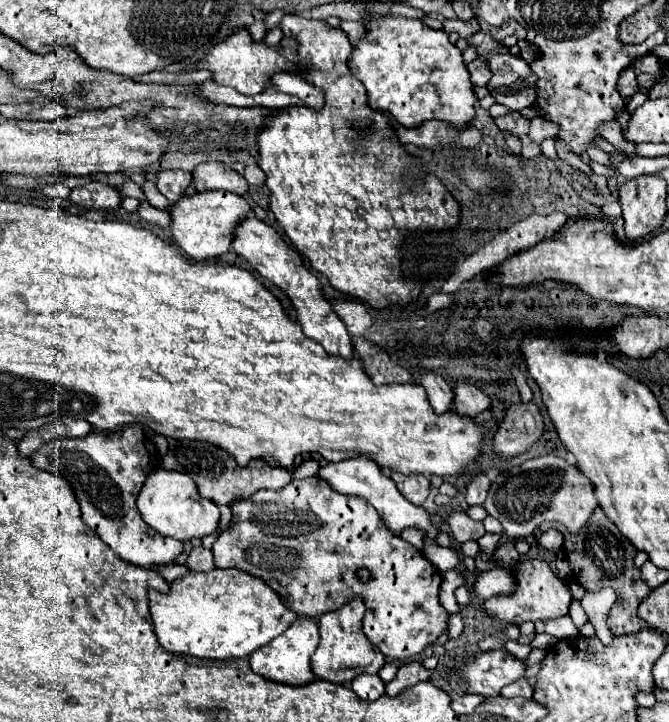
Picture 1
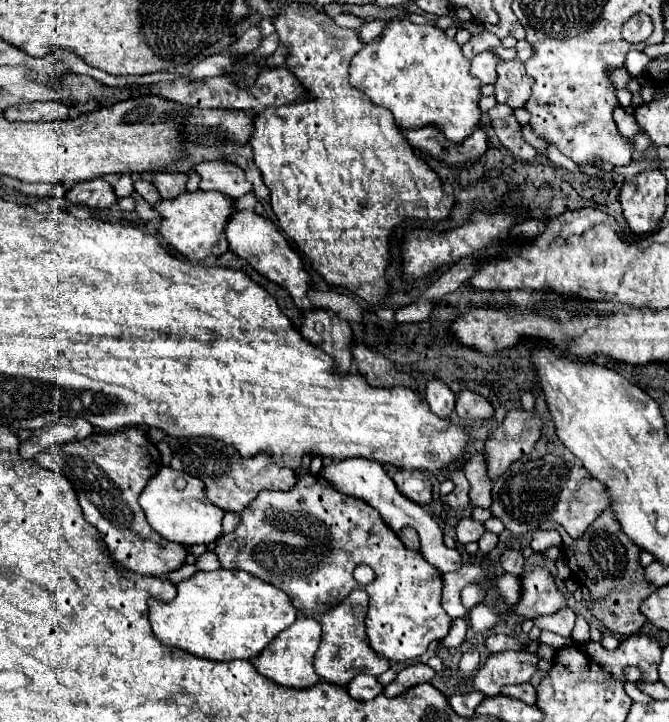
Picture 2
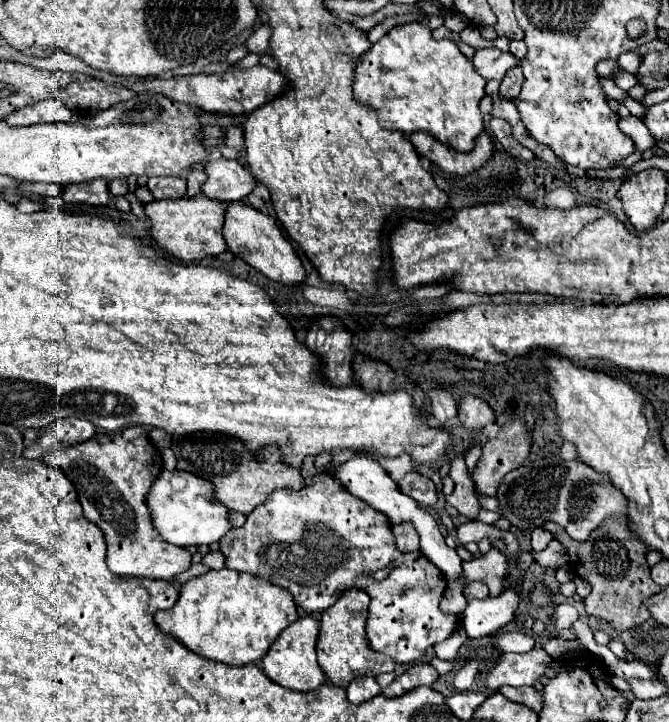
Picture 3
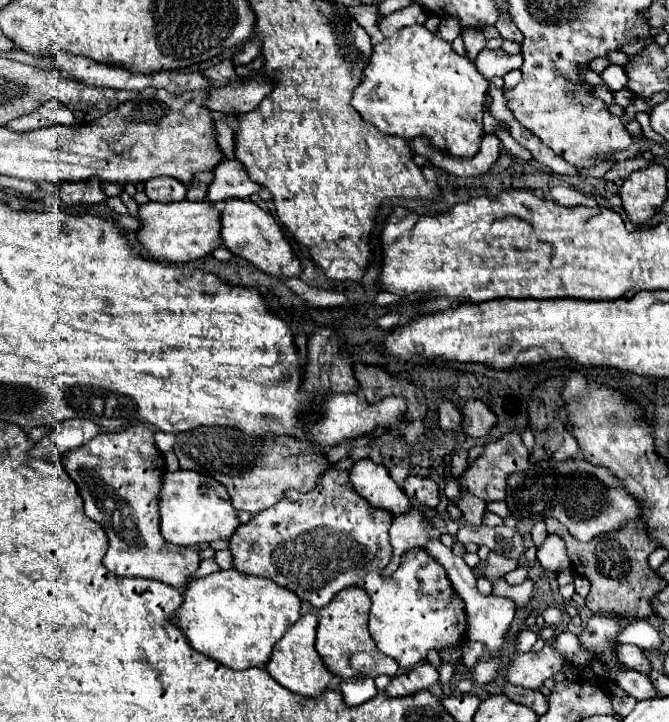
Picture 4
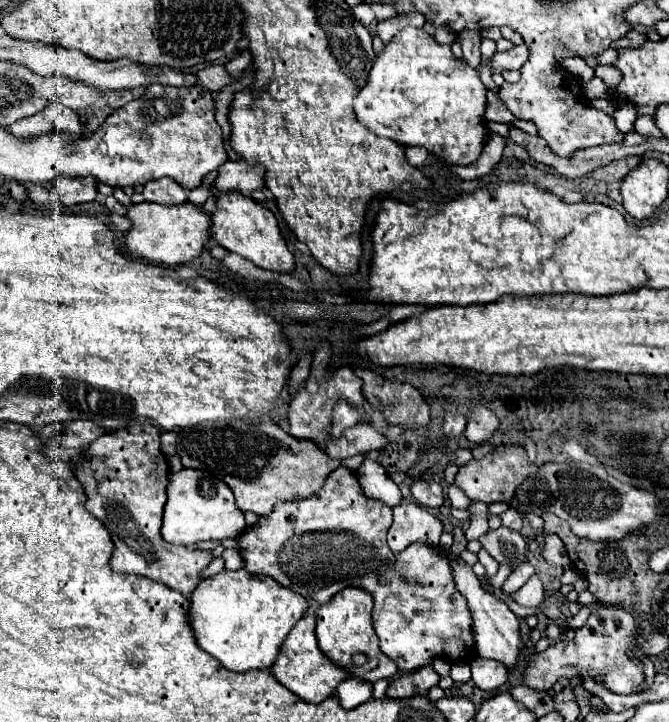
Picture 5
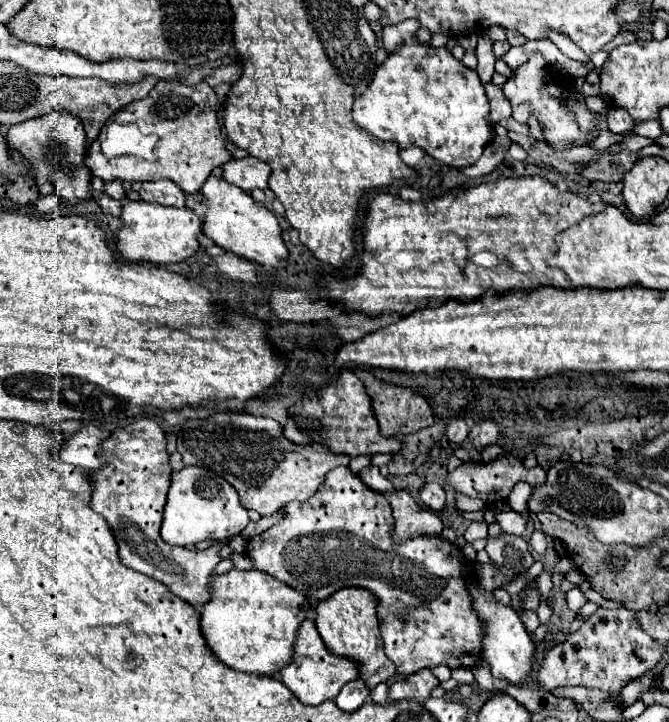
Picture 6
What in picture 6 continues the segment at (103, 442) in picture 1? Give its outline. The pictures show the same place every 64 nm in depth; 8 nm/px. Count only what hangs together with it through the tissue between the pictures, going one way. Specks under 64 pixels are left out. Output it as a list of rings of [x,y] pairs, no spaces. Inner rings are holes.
[[[136,420],[126,428],[114,430],[108,442],[104,442],[104,452],[108,454],[108,466],[92,472],[94,496],[90,508],[110,522],[120,548],[120,560],[136,572],[150,574],[150,578],[162,582],[184,602],[196,608],[204,606],[204,602],[212,598],[210,580],[214,576],[214,568],[222,560],[220,550],[224,544],[214,544],[206,550],[188,550],[172,548],[160,538],[158,524],[162,522],[162,510],[172,476],[164,428],[156,420]]]

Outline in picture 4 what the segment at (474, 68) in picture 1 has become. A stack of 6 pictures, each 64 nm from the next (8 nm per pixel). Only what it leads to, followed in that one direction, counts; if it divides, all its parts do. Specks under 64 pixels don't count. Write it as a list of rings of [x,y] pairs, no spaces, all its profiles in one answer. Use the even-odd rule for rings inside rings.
[[[482,50],[476,58],[476,68],[484,78],[494,78],[494,76],[504,76],[510,70],[520,68],[524,62],[522,54],[506,54],[504,50]]]

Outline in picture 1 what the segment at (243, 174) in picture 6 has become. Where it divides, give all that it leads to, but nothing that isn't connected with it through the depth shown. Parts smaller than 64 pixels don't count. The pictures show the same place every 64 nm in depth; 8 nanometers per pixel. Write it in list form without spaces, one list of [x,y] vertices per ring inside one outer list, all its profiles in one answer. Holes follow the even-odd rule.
[[[202,162],[192,172],[194,184],[198,192],[204,190],[228,190],[232,194],[244,196],[248,192],[248,182],[236,170],[220,164],[220,162]]]

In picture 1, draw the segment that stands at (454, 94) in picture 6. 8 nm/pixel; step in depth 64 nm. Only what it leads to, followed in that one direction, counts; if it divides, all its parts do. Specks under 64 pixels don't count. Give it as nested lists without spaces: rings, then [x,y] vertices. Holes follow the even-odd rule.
[[[396,16],[370,20],[366,22],[366,28],[368,36],[354,46],[354,52],[350,56],[350,68],[354,78],[364,84],[368,92],[368,104],[374,110],[390,112],[394,120],[404,128],[408,126],[416,128],[426,120],[442,120],[452,124],[456,130],[470,128],[470,122],[476,116],[474,104],[478,98],[474,94],[468,68],[462,60],[462,52],[456,48],[456,44],[448,40],[448,34],[444,30],[434,30],[420,20],[408,20]]]

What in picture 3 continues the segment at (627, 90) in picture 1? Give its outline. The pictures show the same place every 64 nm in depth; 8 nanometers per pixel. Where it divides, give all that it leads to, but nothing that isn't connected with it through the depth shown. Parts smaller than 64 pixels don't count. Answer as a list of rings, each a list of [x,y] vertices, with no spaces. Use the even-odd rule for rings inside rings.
[[[605,59],[598,62],[596,71],[600,76],[608,76],[608,78],[610,78],[610,76],[612,76],[612,72],[614,72],[616,68],[620,68],[616,60]]]

